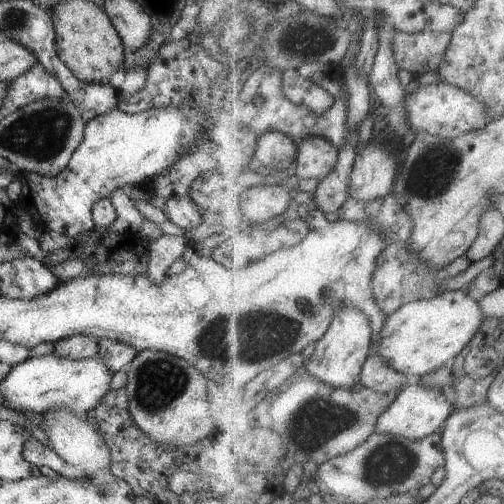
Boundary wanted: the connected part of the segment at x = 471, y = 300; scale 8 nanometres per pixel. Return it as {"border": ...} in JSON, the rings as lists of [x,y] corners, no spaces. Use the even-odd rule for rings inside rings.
{"border":[[[469,287],[448,291],[446,294],[433,299],[422,299],[406,303],[397,313],[388,317],[379,349],[381,357],[397,371],[404,372],[410,378],[419,379],[428,373],[441,369],[443,366],[454,366],[458,355],[474,340],[482,328],[487,314],[480,301],[473,297]]]}

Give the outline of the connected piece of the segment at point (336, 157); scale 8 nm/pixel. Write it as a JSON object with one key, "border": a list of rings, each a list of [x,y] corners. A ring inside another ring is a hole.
{"border":[[[320,135],[308,138],[300,144],[297,174],[301,179],[324,180],[340,160],[341,150],[329,138]]]}

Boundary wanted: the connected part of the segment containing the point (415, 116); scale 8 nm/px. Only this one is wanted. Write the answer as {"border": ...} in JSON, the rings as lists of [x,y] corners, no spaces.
{"border":[[[446,81],[432,86],[422,85],[418,92],[408,96],[405,105],[411,126],[416,132],[428,131],[430,134],[450,140],[473,130],[483,129],[494,120],[489,113],[488,105],[462,87]]]}

